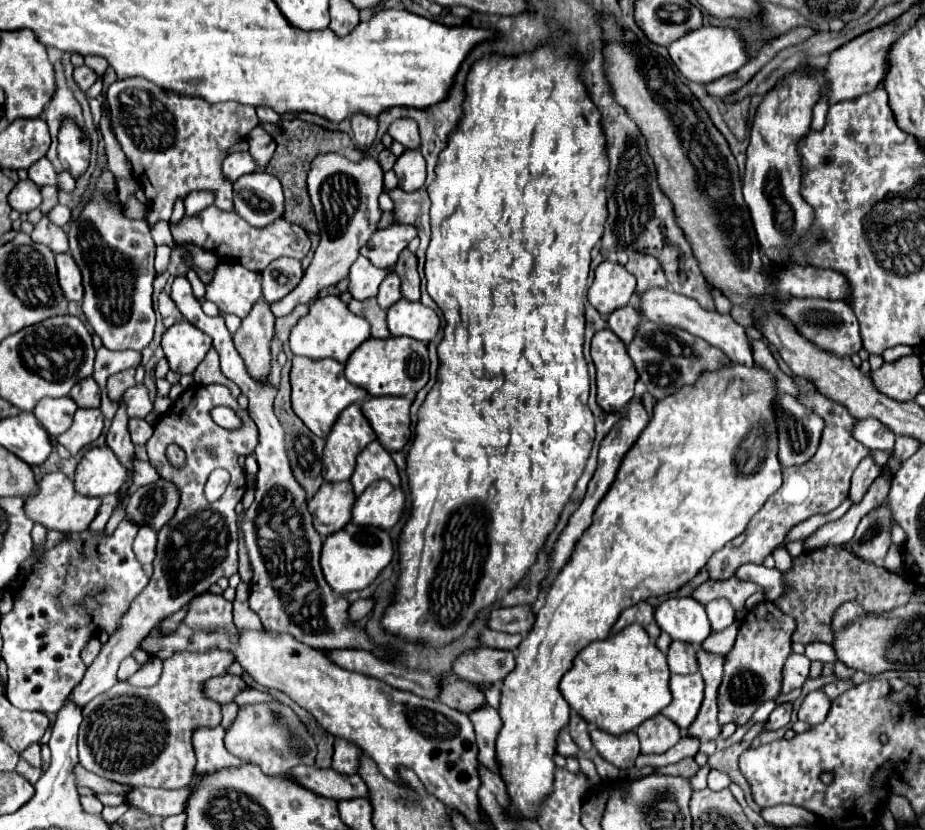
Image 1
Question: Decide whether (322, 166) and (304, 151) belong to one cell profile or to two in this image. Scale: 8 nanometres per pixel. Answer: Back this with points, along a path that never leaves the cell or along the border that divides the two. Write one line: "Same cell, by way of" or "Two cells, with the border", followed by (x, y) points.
Two cells, with the border (320, 235), (320, 227), (307, 187), (307, 177), (311, 170), (312, 160), (325, 153), (338, 153), (354, 162), (360, 162), (366, 156)

